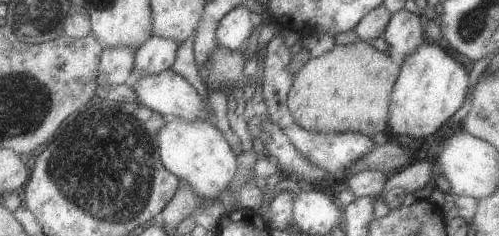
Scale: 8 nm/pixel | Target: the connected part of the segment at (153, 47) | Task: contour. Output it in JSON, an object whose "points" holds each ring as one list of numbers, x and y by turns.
{"points":[[155,34,141,49,138,49,137,63,133,78,141,79,148,75,159,75,174,69,179,59,182,43,175,39,164,38]]}

